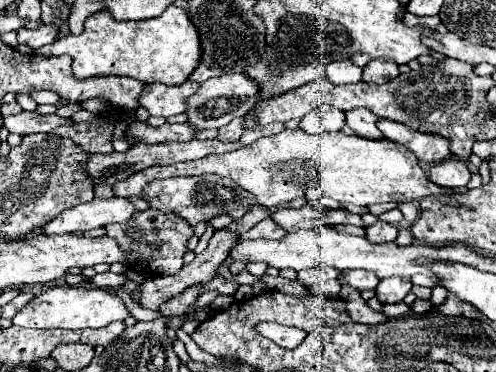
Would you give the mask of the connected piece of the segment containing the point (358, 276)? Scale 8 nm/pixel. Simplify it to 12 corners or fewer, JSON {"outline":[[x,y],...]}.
{"outline":[[351,270],[341,276],[341,284],[375,290],[379,280],[371,272]]}

